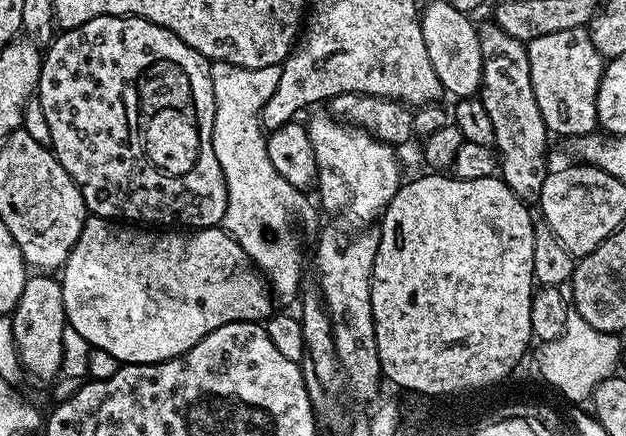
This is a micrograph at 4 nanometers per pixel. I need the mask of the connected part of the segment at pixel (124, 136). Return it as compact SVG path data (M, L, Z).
M95 17L90 23L82 23L82 27L63 30L56 35L47 47L40 63L40 84L38 100L42 112L46 114L46 123L50 126L51 150L58 163L74 179L74 183L82 191L84 205L93 217L107 217L120 223L143 223L148 227L179 227L184 231L193 229L215 229L226 215L226 179L222 175L222 167L218 163L218 155L214 155L212 132L214 131L214 83L212 82L212 66L207 57L203 57L194 47L182 43L178 35L166 31L166 27L158 27L141 17Z

